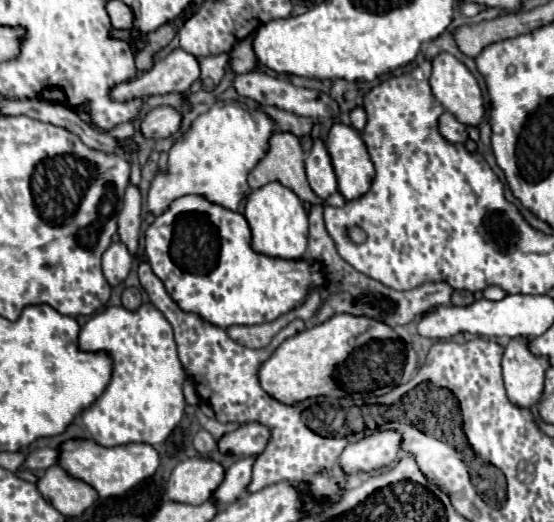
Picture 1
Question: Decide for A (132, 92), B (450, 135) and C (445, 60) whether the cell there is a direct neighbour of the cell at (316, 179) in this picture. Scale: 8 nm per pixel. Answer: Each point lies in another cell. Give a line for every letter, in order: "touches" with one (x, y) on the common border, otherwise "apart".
A: apart
B: apart
C: apart

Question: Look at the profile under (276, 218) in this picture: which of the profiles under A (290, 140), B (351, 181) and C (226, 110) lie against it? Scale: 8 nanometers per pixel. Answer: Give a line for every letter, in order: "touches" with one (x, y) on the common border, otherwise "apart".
A: touches (281, 184)
B: apart
C: touches (246, 196)

